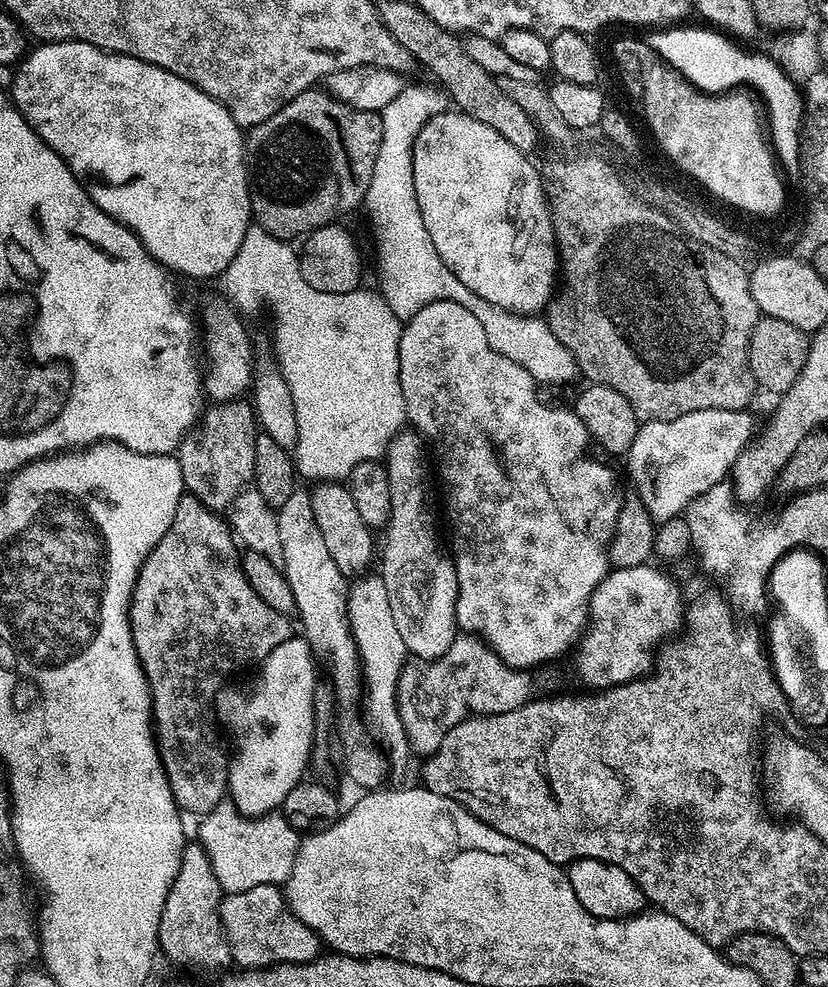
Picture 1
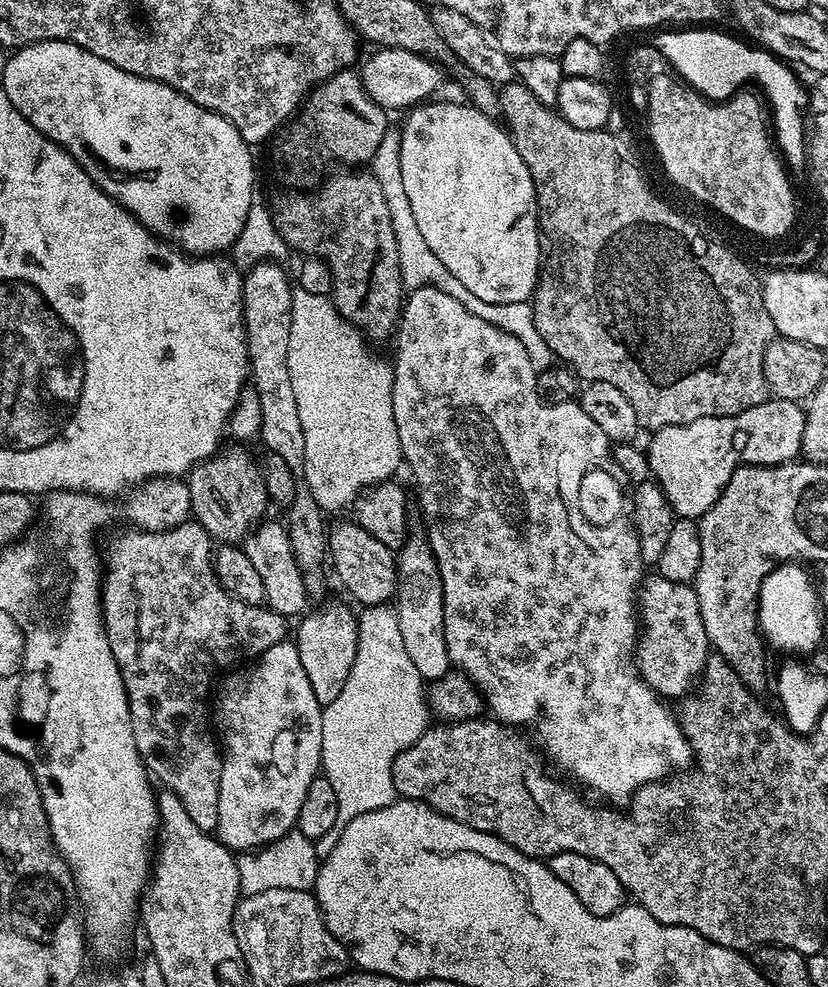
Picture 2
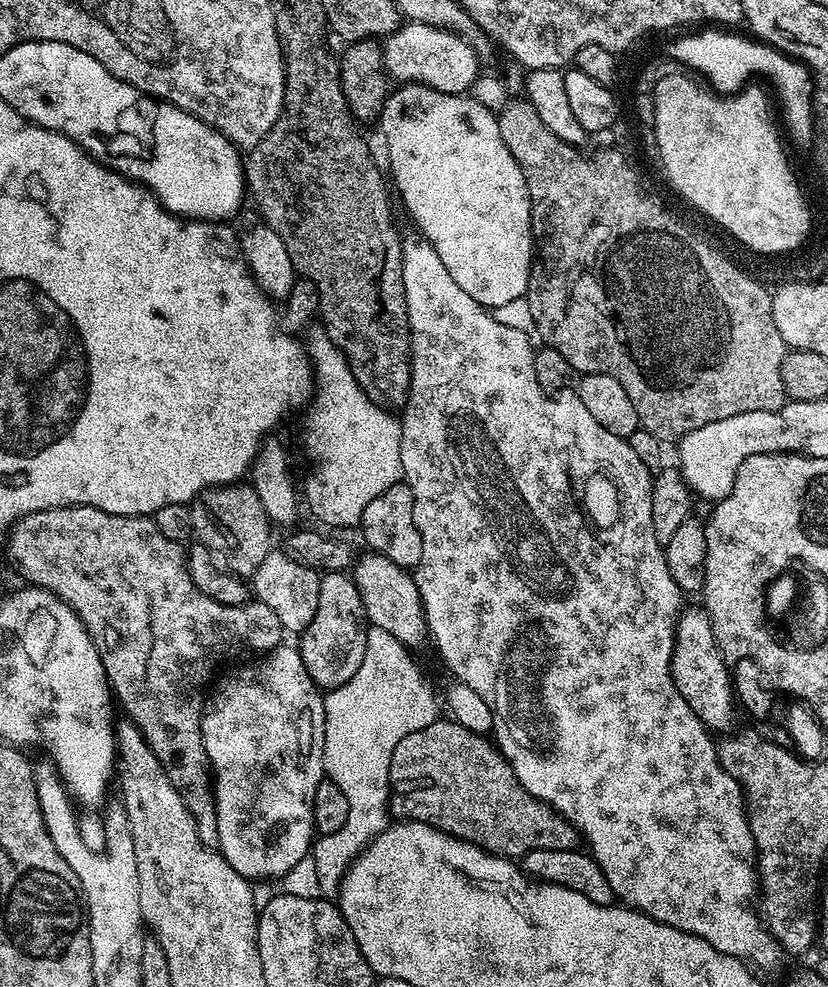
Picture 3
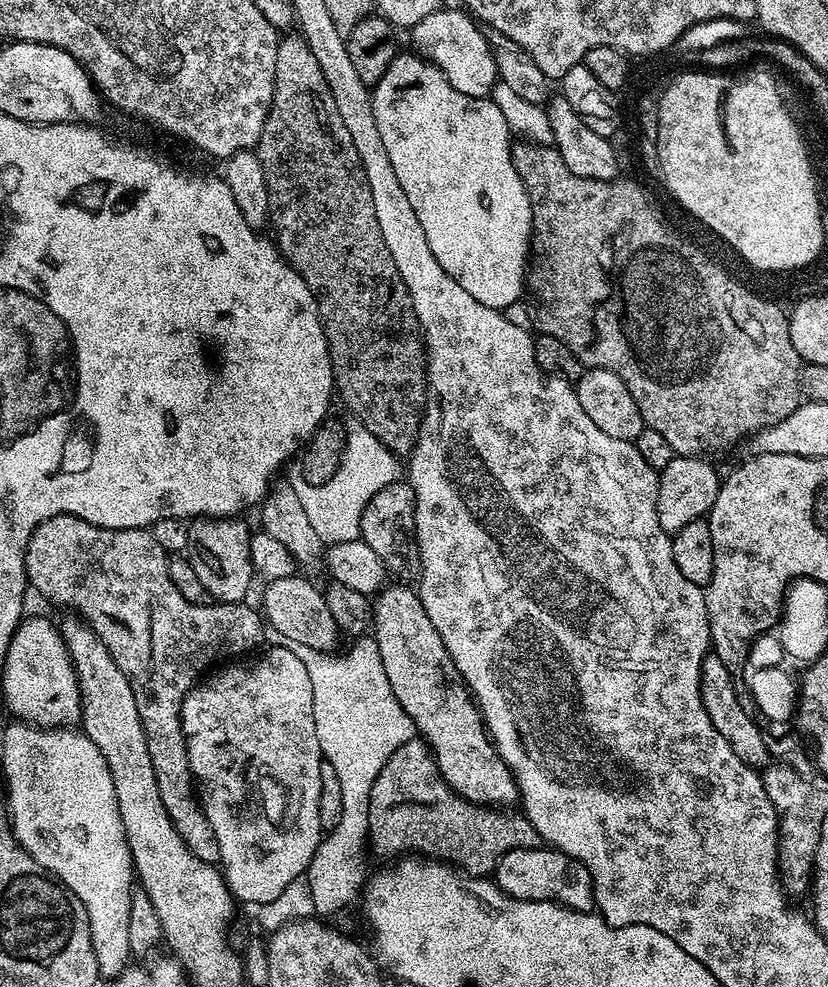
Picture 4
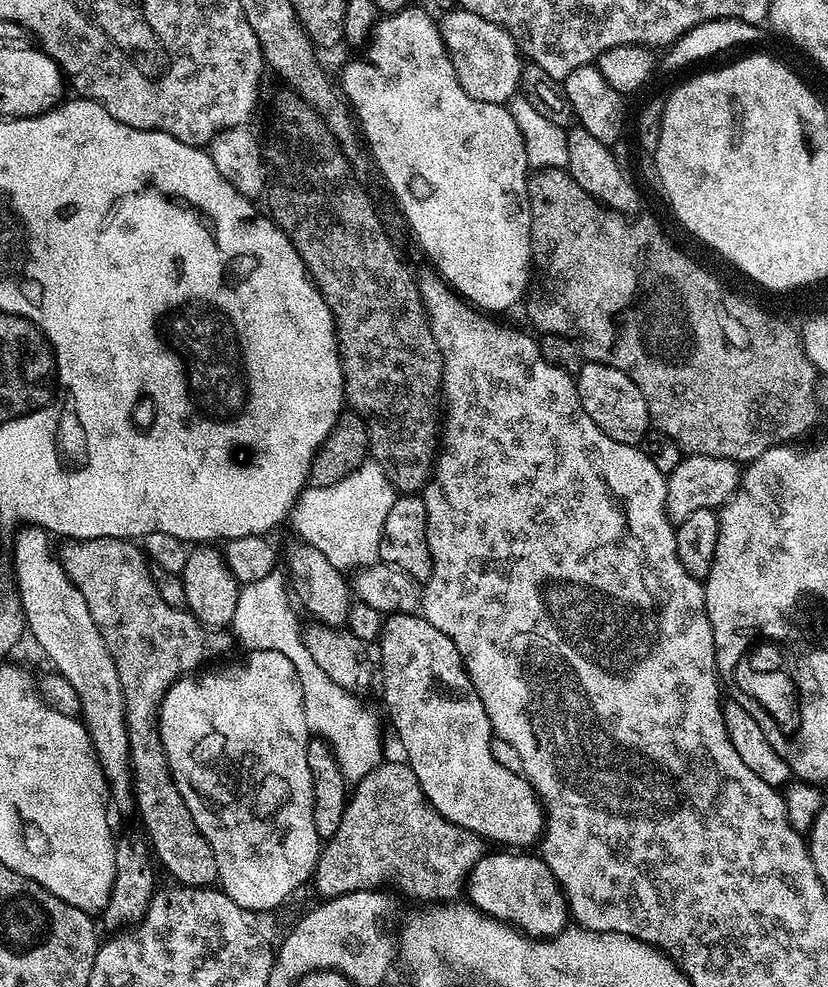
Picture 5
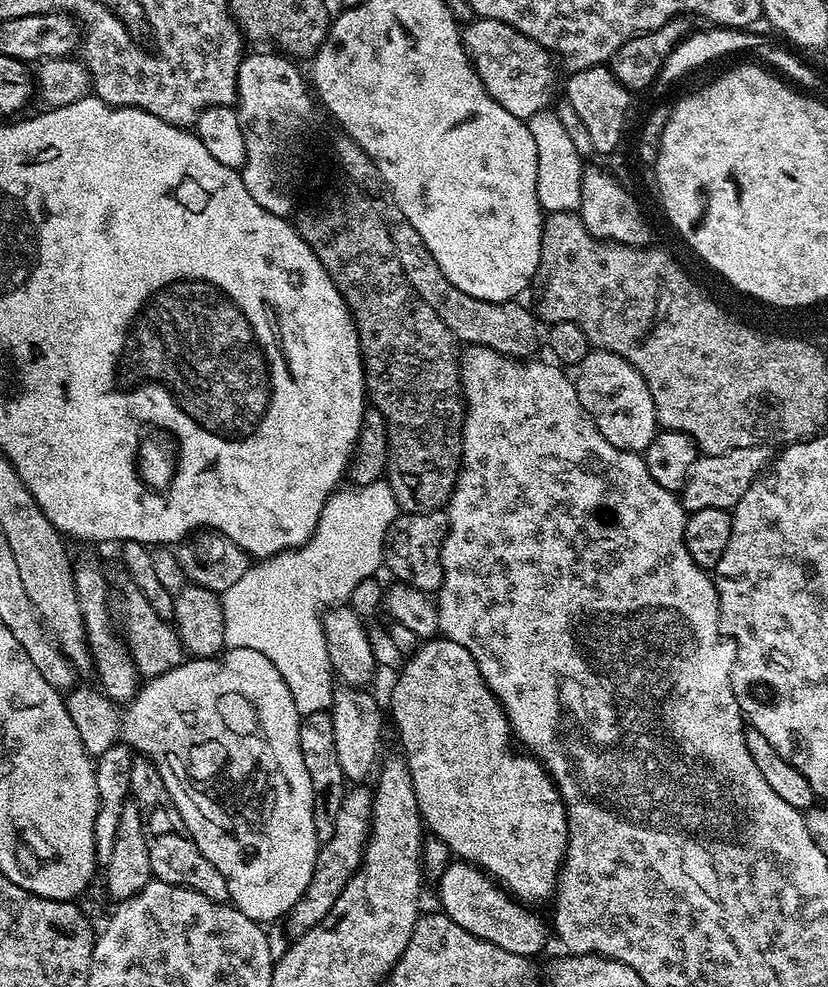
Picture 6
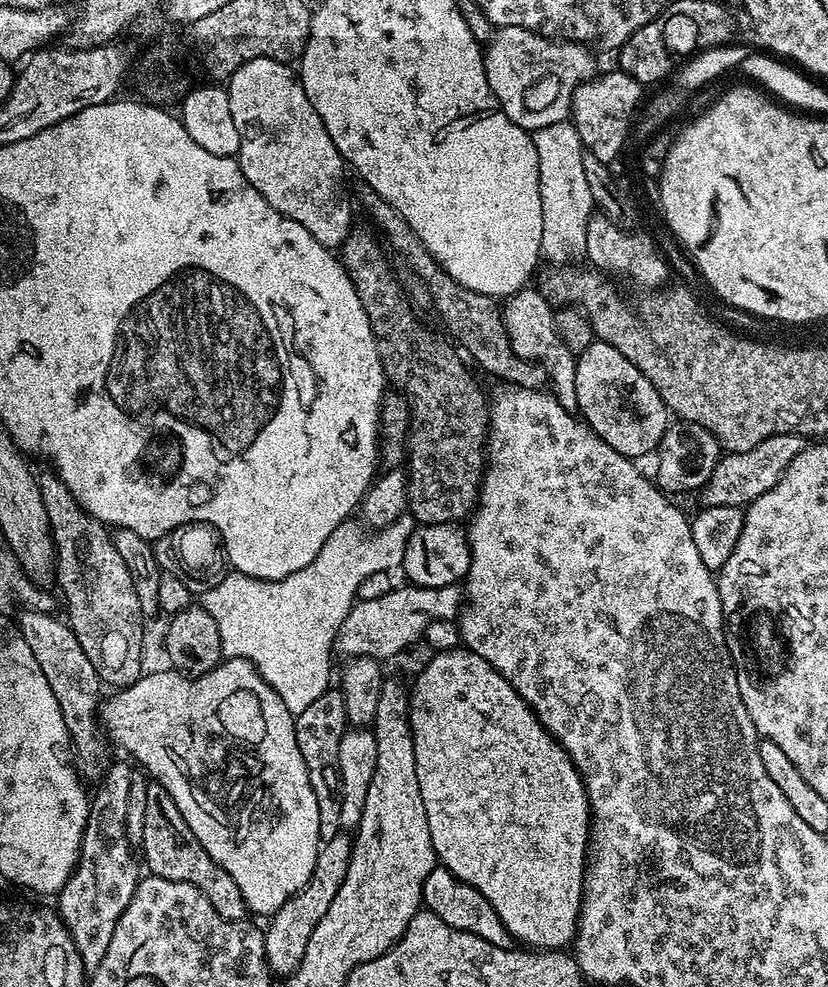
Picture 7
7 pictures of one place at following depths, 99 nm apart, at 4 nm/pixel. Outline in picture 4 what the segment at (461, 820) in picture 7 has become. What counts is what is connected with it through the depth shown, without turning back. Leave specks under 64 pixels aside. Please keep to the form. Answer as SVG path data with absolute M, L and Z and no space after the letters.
M404 582L392 583L375 593L371 601L370 628L394 696L412 719L413 729L432 749L440 777L452 787L452 791L472 804L515 805L512 803L518 800L516 779L504 765L503 758L496 753L479 707L458 674L458 666L454 666L450 650L446 650L438 630L434 630L434 622L430 622L426 615L419 591Z

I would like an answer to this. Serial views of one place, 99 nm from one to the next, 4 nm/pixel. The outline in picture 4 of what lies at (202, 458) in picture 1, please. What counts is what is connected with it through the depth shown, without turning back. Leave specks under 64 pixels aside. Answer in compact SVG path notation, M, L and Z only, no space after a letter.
M196 518L190 524L190 556L194 574L202 578L202 586L206 586L209 597L222 604L241 603L254 581L250 562L252 532L242 521L240 518Z

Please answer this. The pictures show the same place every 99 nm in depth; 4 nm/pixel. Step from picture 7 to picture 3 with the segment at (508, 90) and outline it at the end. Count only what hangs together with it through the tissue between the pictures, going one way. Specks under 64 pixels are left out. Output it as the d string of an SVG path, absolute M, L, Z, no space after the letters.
M401 23L382 44L384 50L384 69L389 77L400 84L428 84L446 94L459 96L471 89L476 77L481 75L482 62L475 50L457 32L438 26Z

